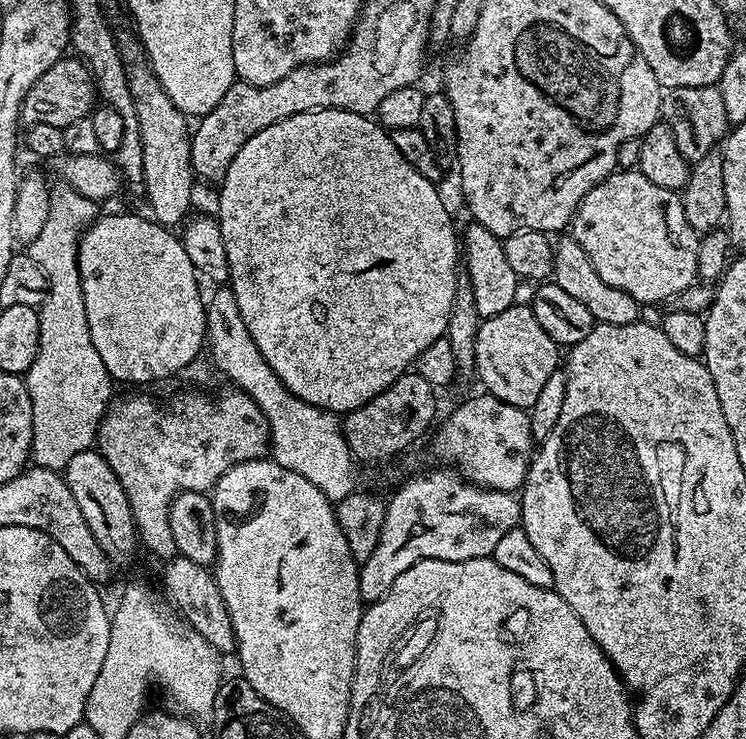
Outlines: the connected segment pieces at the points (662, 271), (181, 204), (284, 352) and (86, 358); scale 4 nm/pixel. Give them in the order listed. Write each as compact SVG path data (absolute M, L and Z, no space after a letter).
M617 170L607 176L576 207L570 225L570 235L576 239L578 246L586 250L586 258L598 270L602 282L626 290L641 306L659 305L671 295L679 296L692 284L697 283L698 246L700 236L686 222L684 201L671 188L654 186L639 170Z
M131 27L119 29L115 38L121 62L124 63L130 96L138 114L138 130L142 130L142 192L148 195L148 204L153 212L151 215L156 223L176 226L172 224L179 225L192 208L190 190L194 183L194 173L190 158L190 120L182 110L178 110L178 106L174 106L174 102L170 102L170 94L162 90L162 82L158 82L154 70L149 66L148 56L136 39L135 31Z
M337 108L303 112L282 122L274 122L274 126L258 130L258 134L254 134L254 138L250 138L250 142L246 142L238 154L234 154L230 170L226 170L218 184L218 219L222 246L226 246L228 284L255 346L258 346L274 374L285 384L286 390L302 402L333 414L352 412L370 402L370 398L382 394L382 390L386 390L415 365L426 346L447 333L458 271L458 232L452 229L452 216L436 187L433 181L422 178L422 174L418 174L418 170L406 162L398 146L394 146L391 135L372 116Z
M65 182L58 183L51 193L49 202L49 216L39 231L38 238L34 238L26 248L48 279L48 297L40 305L40 352L34 362L28 367L26 383L30 402L32 403L32 455L31 463L37 468L49 468L60 472L74 458L74 454L89 451L96 444L96 434L100 430L100 421L108 410L113 399L112 387L114 381L109 376L106 366L102 366L102 358L98 358L98 350L94 350L94 342L90 338L90 326L86 322L86 306L84 295L80 289L80 275L78 274L78 246L85 228L97 219L97 201L83 197Z

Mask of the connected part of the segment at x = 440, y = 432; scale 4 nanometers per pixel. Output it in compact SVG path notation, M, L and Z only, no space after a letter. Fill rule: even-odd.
M481 394L462 401L438 428L432 452L444 463L441 465L458 470L459 475L478 488L513 494L523 489L534 455L530 418L525 409L510 406L497 396Z

